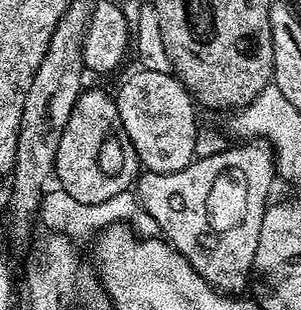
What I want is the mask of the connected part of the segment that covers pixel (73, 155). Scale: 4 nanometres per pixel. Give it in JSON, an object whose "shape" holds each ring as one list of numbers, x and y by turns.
{"shape":[[81,90,56,150,54,179,60,182,59,190,83,203,110,201,135,184,140,170,134,145,120,123,115,98,109,92]]}

